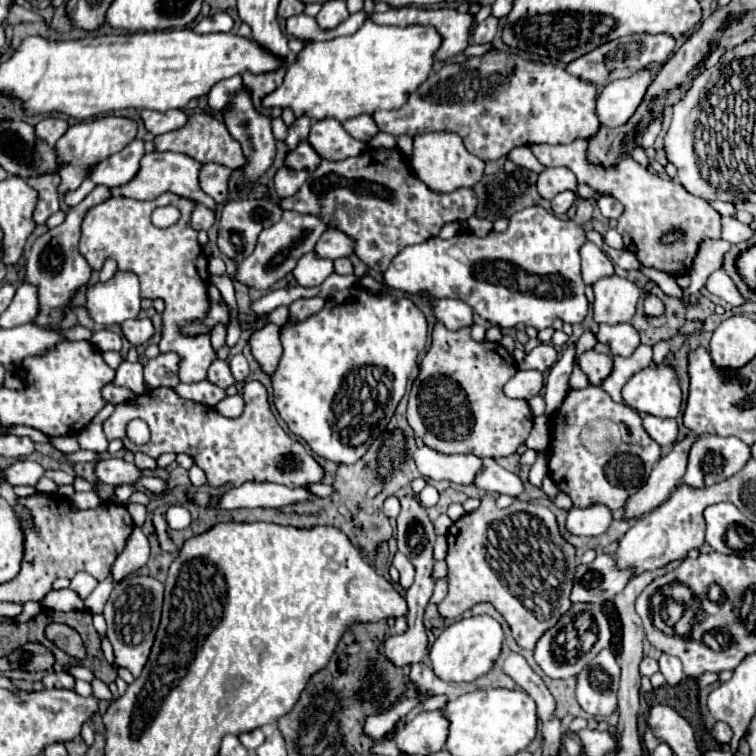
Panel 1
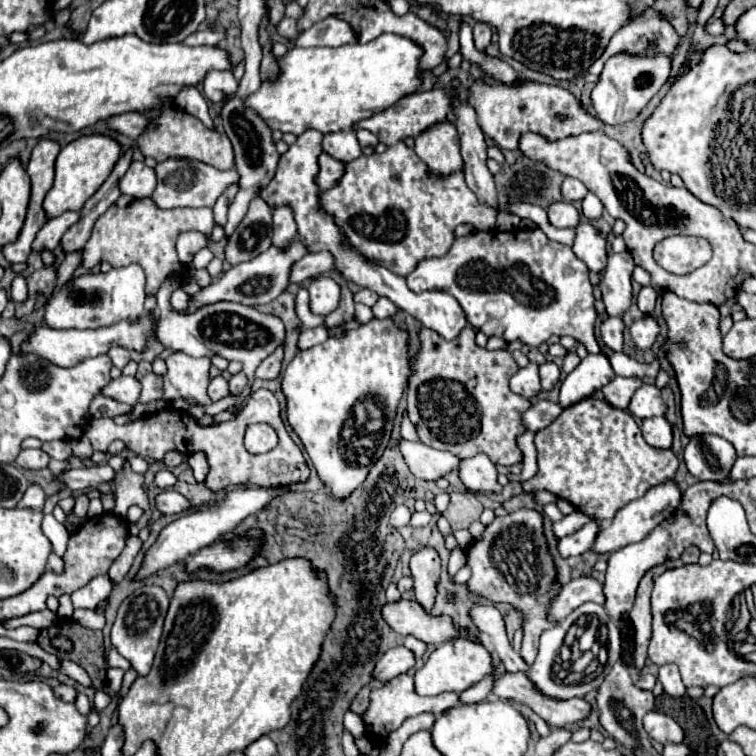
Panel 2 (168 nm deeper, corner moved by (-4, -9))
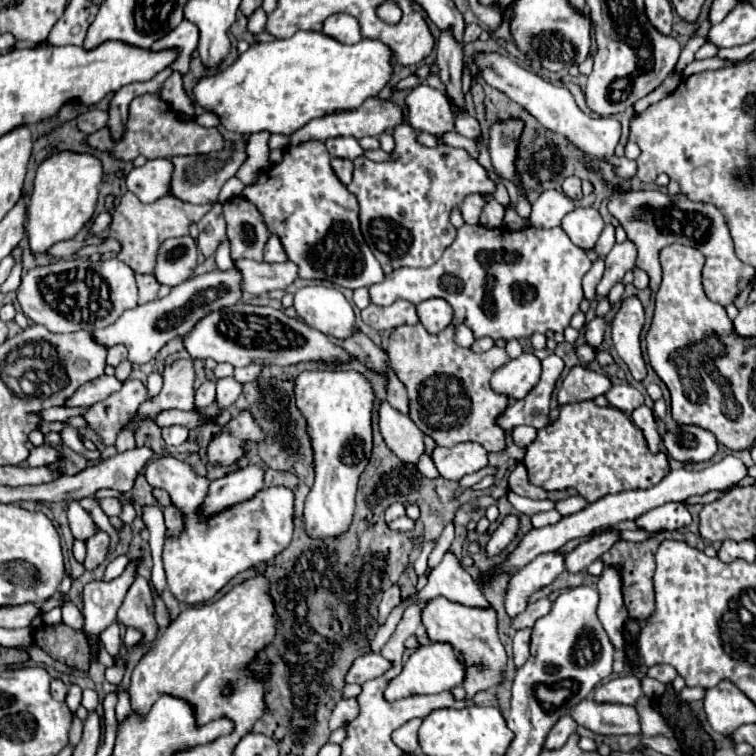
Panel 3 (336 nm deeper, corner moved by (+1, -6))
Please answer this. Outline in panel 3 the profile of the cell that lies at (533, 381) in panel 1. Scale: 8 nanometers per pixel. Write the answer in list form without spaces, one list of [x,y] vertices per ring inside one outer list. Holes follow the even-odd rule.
[[[524,352],[522,356],[510,360],[508,364],[494,370],[490,378],[490,388],[510,400],[522,400],[540,380],[540,360]]]

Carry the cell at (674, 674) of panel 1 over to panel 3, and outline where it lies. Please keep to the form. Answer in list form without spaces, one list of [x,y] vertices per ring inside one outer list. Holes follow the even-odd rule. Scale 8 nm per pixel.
[[[658,664],[658,666],[652,666],[652,668],[648,668],[646,676],[650,676],[650,678],[656,678],[656,680],[660,680],[662,684],[672,684],[672,680],[676,678],[676,670],[674,670],[672,666]]]

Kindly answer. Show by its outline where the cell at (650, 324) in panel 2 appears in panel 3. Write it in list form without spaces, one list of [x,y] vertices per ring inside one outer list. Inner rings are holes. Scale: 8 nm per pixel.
[[[636,296],[622,300],[618,312],[612,318],[612,344],[638,382],[646,378],[646,366],[640,348],[642,326],[644,326],[642,302]]]

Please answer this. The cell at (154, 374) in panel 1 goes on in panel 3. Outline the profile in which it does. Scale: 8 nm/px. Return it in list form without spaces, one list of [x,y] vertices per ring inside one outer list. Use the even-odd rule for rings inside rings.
[[[126,380],[110,398],[88,408],[82,416],[86,420],[86,428],[96,432],[106,446],[114,444],[118,432],[128,424],[128,418],[138,410],[146,396],[146,386],[140,380]]]

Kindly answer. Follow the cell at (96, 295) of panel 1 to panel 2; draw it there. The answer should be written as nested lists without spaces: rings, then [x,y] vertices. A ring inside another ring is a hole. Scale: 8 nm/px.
[[[127,265],[121,269],[111,269],[109,273],[83,275],[71,279],[45,307],[45,323],[53,329],[99,329],[109,327],[119,321],[135,321],[145,313],[145,273],[139,265]]]

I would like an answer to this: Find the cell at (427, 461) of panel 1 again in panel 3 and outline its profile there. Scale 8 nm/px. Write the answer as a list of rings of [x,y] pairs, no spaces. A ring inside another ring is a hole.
[[[386,400],[378,408],[378,426],[388,448],[406,462],[416,464],[424,452],[422,432],[408,414],[394,410]]]

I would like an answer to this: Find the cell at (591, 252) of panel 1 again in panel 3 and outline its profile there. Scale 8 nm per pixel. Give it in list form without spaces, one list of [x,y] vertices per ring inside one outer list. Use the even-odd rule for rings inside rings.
[[[574,208],[564,216],[562,230],[578,248],[586,250],[594,248],[600,232],[604,230],[604,220],[596,208]]]

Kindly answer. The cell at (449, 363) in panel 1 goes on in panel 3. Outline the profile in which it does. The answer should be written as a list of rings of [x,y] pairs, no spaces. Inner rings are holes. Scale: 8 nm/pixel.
[[[414,324],[414,326],[398,326],[392,330],[388,356],[390,356],[392,370],[408,388],[410,418],[418,424],[418,428],[424,434],[432,436],[436,444],[450,448],[460,442],[478,442],[488,452],[502,452],[506,448],[504,430],[496,424],[496,420],[506,410],[508,400],[506,400],[506,396],[498,396],[490,388],[490,376],[492,376],[494,368],[498,368],[498,366],[506,364],[506,360],[510,360],[510,356],[506,354],[504,348],[494,346],[488,352],[474,354],[470,348],[462,348],[454,342],[454,326],[448,326],[438,334],[428,334],[422,324]]]

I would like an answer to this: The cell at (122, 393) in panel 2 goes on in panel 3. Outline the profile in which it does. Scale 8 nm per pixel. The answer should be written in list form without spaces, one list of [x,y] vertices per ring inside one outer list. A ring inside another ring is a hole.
[[[100,376],[96,380],[86,382],[82,388],[78,388],[76,394],[64,402],[64,406],[78,406],[78,408],[94,406],[96,402],[102,402],[110,394],[118,392],[120,386],[122,386],[122,382],[118,382],[114,376]]]

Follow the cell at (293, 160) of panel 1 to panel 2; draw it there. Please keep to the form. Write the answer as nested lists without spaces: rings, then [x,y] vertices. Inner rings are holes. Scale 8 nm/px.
[[[327,153],[319,155],[319,173],[317,173],[317,187],[325,191],[327,187],[335,187],[339,181],[339,175],[343,175],[343,163],[337,159],[331,159]]]

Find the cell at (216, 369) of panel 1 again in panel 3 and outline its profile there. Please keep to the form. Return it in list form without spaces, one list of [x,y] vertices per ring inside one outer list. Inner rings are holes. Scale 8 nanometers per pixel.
[[[204,382],[198,390],[196,390],[196,410],[202,410],[206,406],[210,406],[214,402],[214,396],[216,396],[216,384],[214,382]]]

